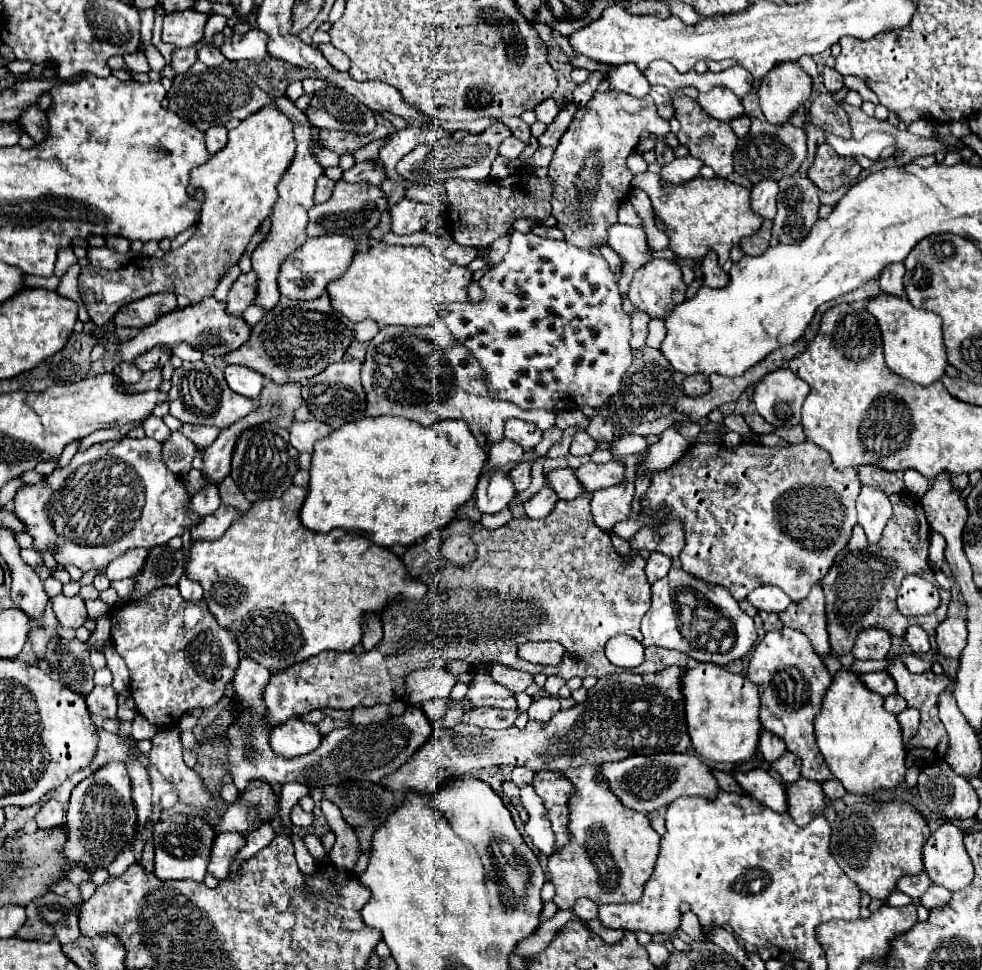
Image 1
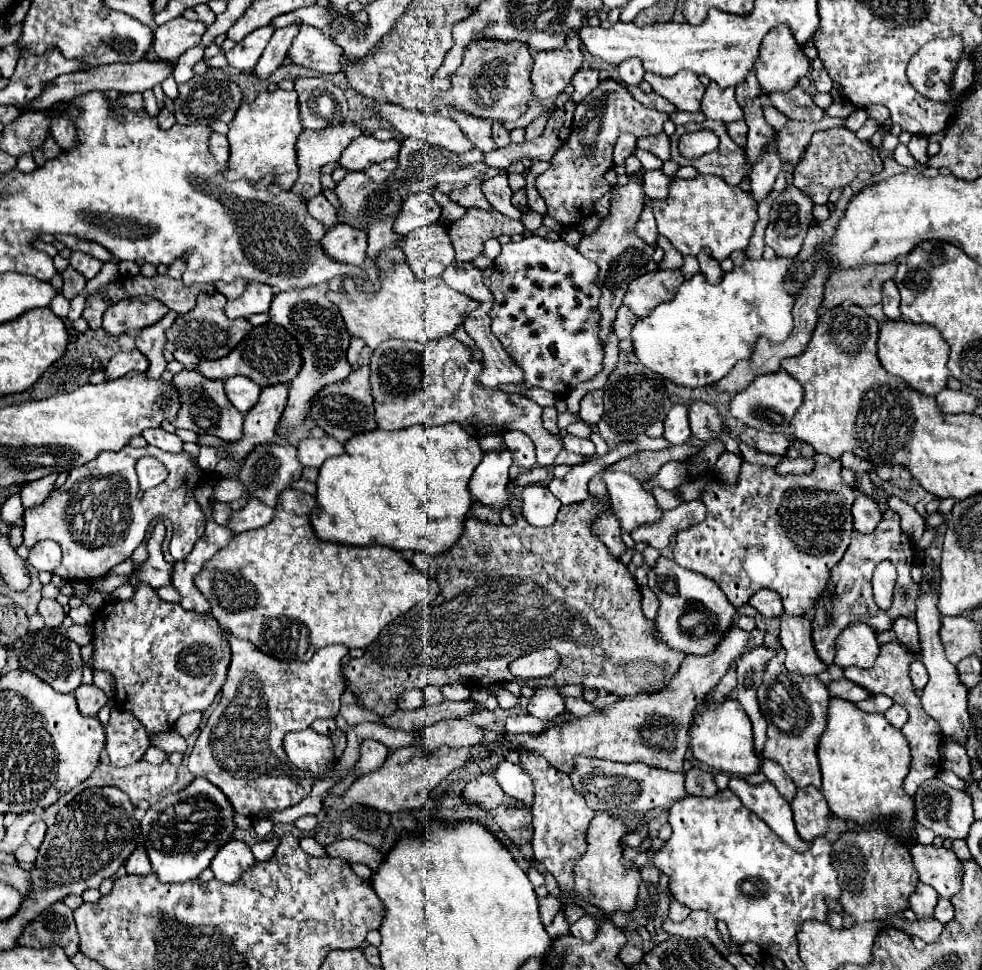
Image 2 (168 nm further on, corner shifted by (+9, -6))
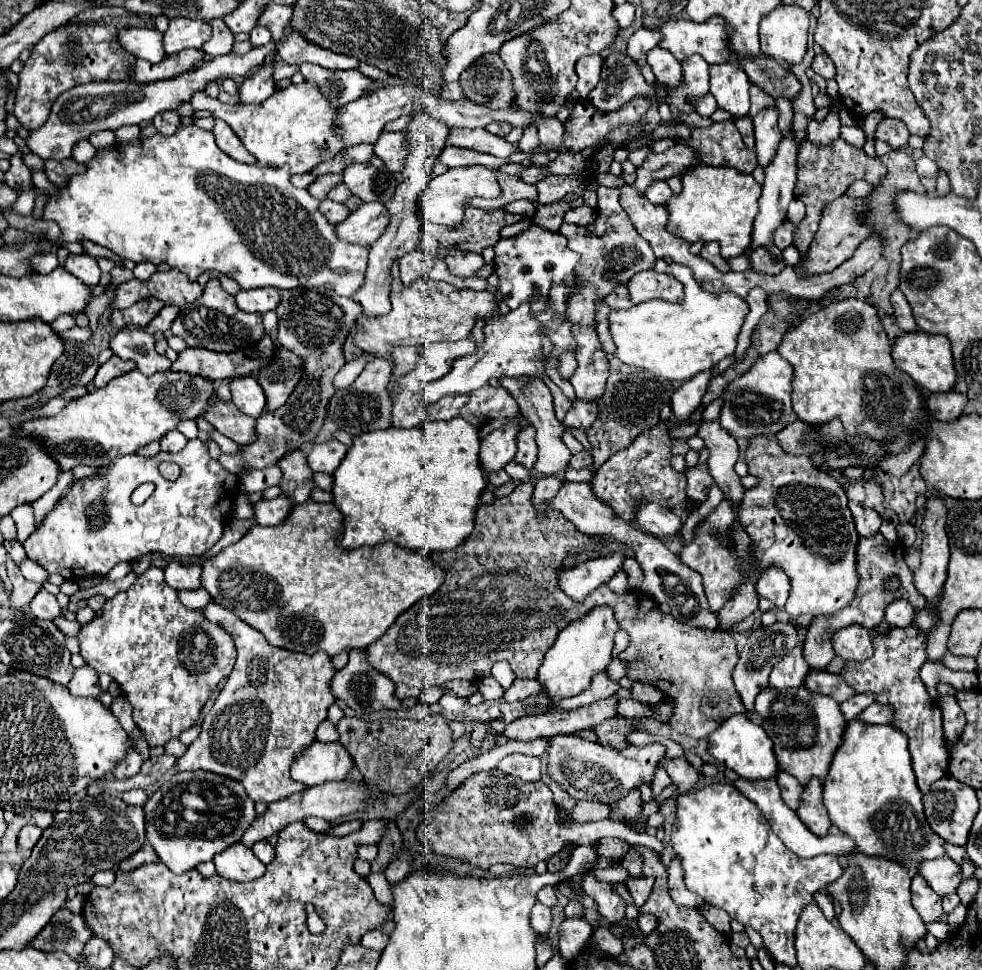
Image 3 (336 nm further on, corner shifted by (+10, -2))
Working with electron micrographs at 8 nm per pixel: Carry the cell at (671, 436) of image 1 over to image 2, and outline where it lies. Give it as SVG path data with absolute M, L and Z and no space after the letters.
M673 406L665 418L663 438L669 444L681 444L681 442L687 442L689 436L691 436L691 428L687 418L687 406Z

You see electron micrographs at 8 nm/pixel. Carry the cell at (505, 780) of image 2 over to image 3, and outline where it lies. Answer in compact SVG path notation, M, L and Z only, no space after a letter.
M508 754L498 768L502 772L508 772L512 776L522 778L524 782L540 780L540 758L536 756L526 756L526 754Z

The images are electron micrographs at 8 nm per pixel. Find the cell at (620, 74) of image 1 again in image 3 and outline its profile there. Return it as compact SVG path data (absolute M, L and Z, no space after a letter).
M642 26L628 40L628 56L632 56L636 62L642 62L644 56L646 56L646 52L652 50L654 46L658 46L660 40L662 40L660 32Z

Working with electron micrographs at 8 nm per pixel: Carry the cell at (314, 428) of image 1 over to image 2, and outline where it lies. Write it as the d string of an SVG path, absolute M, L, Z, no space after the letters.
M323 436L323 438L305 438L297 444L297 458L303 466L313 466L319 468L323 460L329 456L337 456L343 452L343 444L337 440Z

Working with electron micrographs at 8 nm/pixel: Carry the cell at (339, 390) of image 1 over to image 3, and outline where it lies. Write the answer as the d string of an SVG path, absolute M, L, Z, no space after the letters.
M372 358L362 374L354 380L354 384L350 384L344 390L336 390L336 394L330 400L328 412L330 418L334 422L338 422L338 426L346 432L350 432L352 436L360 436L364 432L372 432L372 430L380 430L380 428L388 428L390 416L392 416L392 398L390 398L390 390L388 390L388 382L392 376L392 360L388 358Z

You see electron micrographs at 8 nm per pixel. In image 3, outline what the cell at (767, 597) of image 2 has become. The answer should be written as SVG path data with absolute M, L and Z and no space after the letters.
M768 566L760 578L760 596L782 608L790 596L790 578L780 566Z

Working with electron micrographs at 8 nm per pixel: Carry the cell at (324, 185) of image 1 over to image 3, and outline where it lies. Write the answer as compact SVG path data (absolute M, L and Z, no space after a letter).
M322 200L320 210L322 210L322 214L324 214L332 224L340 224L340 222L344 222L344 220L350 216L350 210L348 210L344 204L338 204L338 202L334 202L334 200Z

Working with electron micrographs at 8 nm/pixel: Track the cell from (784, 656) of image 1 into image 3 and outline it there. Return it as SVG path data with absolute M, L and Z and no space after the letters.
M804 686L788 688L788 692L772 692L772 688L766 688L756 698L754 708L762 728L774 742L780 768L794 776L802 786L806 786L814 776L824 780L846 732L846 718L840 712L838 702L816 692L808 692Z

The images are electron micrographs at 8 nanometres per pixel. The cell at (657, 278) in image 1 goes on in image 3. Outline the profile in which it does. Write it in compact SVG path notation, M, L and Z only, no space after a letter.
M654 270L638 272L628 280L630 300L634 304L646 300L666 300L680 302L684 298L684 286L672 274L658 274Z

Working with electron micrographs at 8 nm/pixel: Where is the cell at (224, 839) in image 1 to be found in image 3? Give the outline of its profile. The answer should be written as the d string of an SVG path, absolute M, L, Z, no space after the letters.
M240 842L216 854L212 862L216 864L216 872L220 876L234 882L252 882L266 872L266 866L254 856L254 852L250 848L244 848Z

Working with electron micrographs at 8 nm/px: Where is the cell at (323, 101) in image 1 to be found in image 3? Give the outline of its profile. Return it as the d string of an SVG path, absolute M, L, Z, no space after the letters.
M302 64L300 72L304 80L314 82L320 86L322 92L328 92L332 96L332 104L348 104L362 96L364 90L372 86L374 80L364 76L360 70L326 70L316 64Z

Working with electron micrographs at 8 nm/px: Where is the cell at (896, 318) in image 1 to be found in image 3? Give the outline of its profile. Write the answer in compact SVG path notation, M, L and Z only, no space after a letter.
M922 330L908 332L894 342L892 358L894 358L894 364L902 372L906 372L918 386L922 386L930 392L948 392L956 384L954 360L952 360L952 352L950 352L950 344L948 344L946 336L932 336Z

